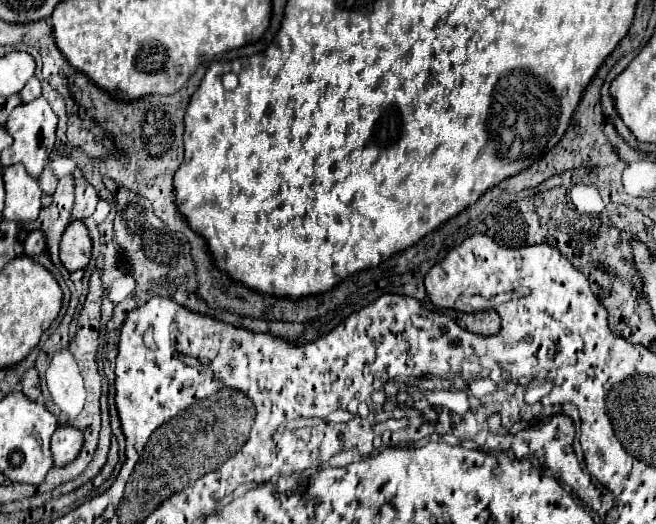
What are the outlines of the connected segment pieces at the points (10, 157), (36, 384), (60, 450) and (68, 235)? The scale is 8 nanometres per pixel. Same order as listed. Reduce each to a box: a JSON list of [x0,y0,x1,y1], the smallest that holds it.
[[2,97,58,177],[22,369,40,401],[50,425,82,467],[60,221,92,271]]

